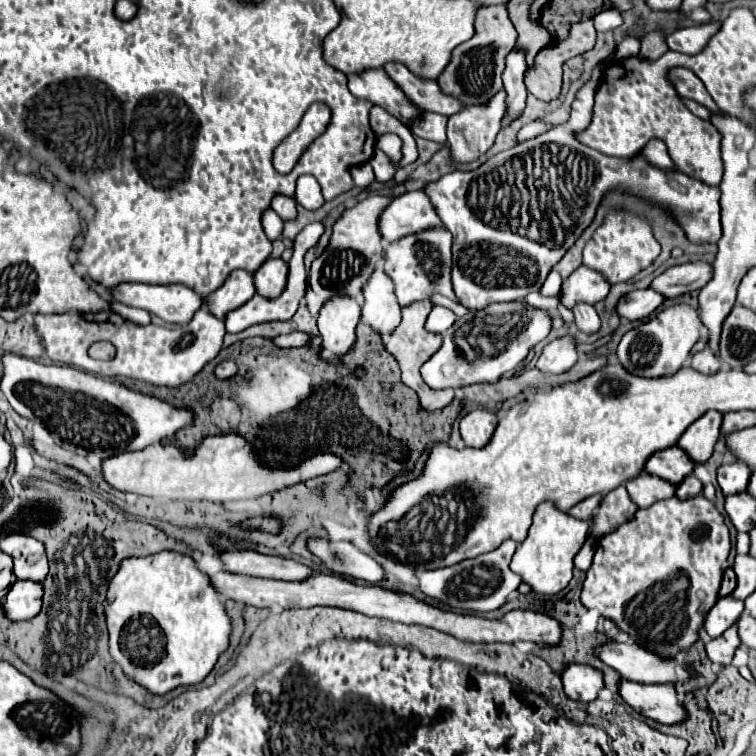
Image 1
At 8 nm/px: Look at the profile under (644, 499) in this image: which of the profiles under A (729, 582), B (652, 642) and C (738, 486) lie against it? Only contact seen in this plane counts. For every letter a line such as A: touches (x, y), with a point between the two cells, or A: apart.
A: apart
B: touches (655, 502)
C: apart

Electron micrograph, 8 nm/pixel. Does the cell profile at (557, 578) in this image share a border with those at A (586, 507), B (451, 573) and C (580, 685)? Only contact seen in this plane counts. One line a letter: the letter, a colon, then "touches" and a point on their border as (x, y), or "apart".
A: touches (576, 518)
B: touches (511, 569)
C: apart

